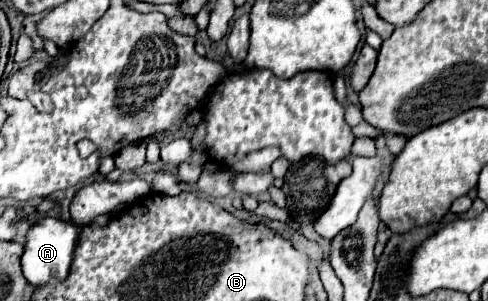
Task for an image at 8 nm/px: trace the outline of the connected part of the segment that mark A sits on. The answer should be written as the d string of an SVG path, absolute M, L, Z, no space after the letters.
M41 218L39 222L35 222L29 232L27 232L27 242L25 242L25 252L21 256L21 266L23 266L23 274L25 278L33 284L45 284L51 278L65 278L69 274L69 266L73 260L73 248L77 244L77 232L81 228L65 222L65 220L57 220L57 218Z

